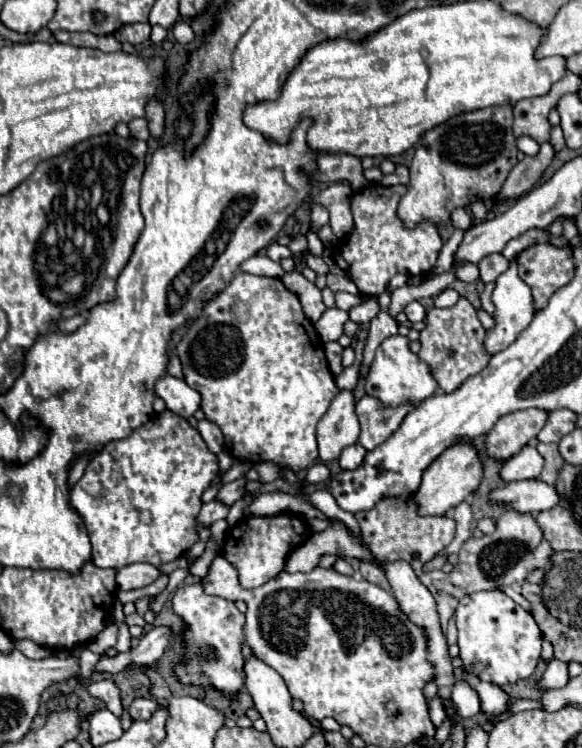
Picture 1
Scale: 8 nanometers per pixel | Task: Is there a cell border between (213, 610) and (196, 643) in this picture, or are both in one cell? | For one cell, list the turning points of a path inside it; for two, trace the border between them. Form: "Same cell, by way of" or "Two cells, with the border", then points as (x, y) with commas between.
Same cell, by way of (209, 627)

